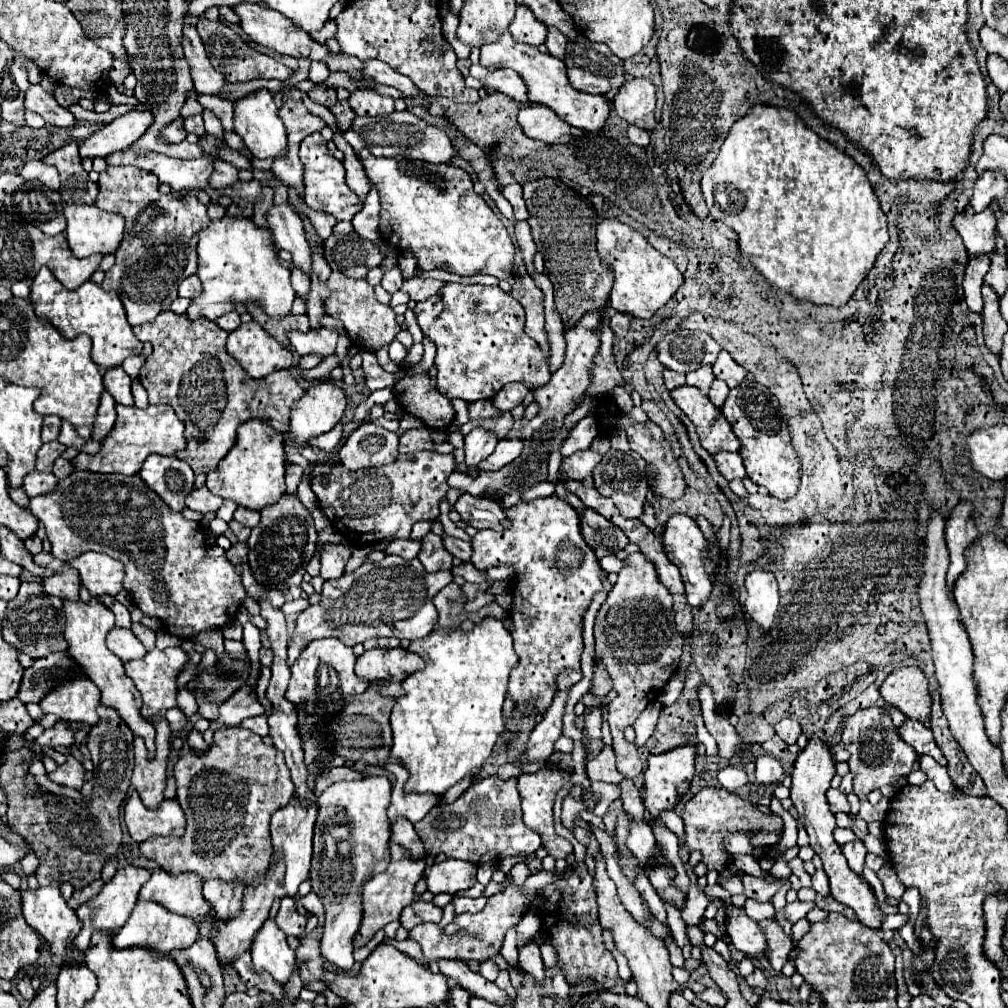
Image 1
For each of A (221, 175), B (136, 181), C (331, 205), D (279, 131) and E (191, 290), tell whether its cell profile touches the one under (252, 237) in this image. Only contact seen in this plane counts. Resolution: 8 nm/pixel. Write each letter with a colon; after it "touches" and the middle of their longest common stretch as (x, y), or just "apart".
A: apart
B: touches (196, 245)
C: apart
D: apart
E: touches (200, 284)

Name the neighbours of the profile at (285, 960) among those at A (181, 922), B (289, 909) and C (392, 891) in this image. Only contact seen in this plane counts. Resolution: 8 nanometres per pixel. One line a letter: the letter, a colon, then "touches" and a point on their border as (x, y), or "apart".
A: apart
B: touches (279, 928)
C: apart

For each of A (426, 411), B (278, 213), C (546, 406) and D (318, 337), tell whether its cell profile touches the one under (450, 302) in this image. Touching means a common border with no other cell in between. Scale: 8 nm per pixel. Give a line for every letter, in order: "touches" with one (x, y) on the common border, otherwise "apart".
A: touches (443, 394)
B: apart
C: touches (544, 383)
D: apart

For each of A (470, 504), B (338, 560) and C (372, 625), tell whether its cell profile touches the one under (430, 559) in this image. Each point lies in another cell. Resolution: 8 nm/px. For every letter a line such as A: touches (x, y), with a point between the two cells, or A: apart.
A: apart
B: apart
C: touches (430, 571)

